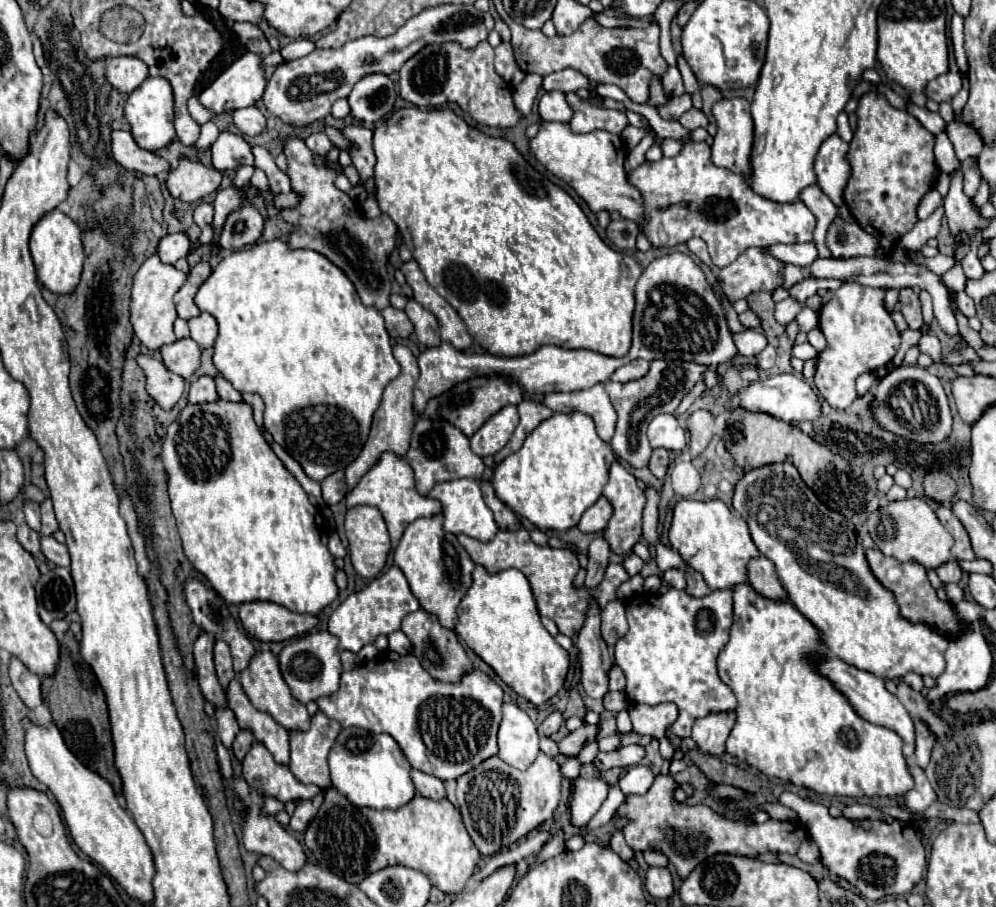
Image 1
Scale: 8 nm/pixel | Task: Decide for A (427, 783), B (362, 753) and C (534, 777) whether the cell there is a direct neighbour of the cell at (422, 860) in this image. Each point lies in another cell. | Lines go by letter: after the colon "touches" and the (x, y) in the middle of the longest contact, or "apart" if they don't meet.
A: touches (431, 798)
B: touches (367, 806)
C: touches (469, 834)

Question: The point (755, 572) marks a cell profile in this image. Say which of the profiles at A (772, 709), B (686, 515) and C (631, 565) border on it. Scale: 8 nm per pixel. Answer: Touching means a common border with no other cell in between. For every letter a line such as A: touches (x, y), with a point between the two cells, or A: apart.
A: touches (765, 596)
B: touches (747, 567)
C: apart

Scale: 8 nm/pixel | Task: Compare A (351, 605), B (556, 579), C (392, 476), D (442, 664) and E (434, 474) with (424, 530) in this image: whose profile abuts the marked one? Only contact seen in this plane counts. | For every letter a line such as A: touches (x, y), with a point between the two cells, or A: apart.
A: touches (408, 584)
B: touches (465, 551)
C: touches (412, 521)
D: touches (437, 619)
E: apart

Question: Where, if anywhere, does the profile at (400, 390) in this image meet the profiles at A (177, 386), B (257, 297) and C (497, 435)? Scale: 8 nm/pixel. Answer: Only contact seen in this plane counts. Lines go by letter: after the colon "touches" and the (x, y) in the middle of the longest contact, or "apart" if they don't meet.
A: apart
B: touches (378, 407)
C: apart

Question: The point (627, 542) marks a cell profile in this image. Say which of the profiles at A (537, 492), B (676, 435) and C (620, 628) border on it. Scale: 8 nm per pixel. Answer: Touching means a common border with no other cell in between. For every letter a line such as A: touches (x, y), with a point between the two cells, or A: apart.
A: touches (607, 480)
B: apart
C: apart

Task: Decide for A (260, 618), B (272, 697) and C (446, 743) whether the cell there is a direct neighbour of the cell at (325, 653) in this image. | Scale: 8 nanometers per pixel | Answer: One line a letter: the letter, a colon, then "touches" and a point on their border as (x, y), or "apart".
A: touches (303, 634)
B: touches (287, 684)
C: touches (333, 692)

